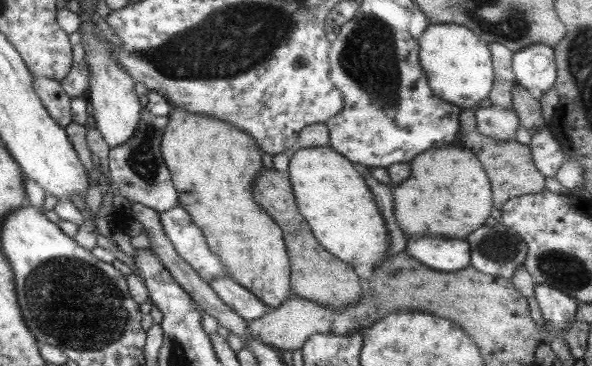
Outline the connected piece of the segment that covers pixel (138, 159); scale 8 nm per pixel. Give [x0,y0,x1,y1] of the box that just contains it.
[108,106,177,212]

